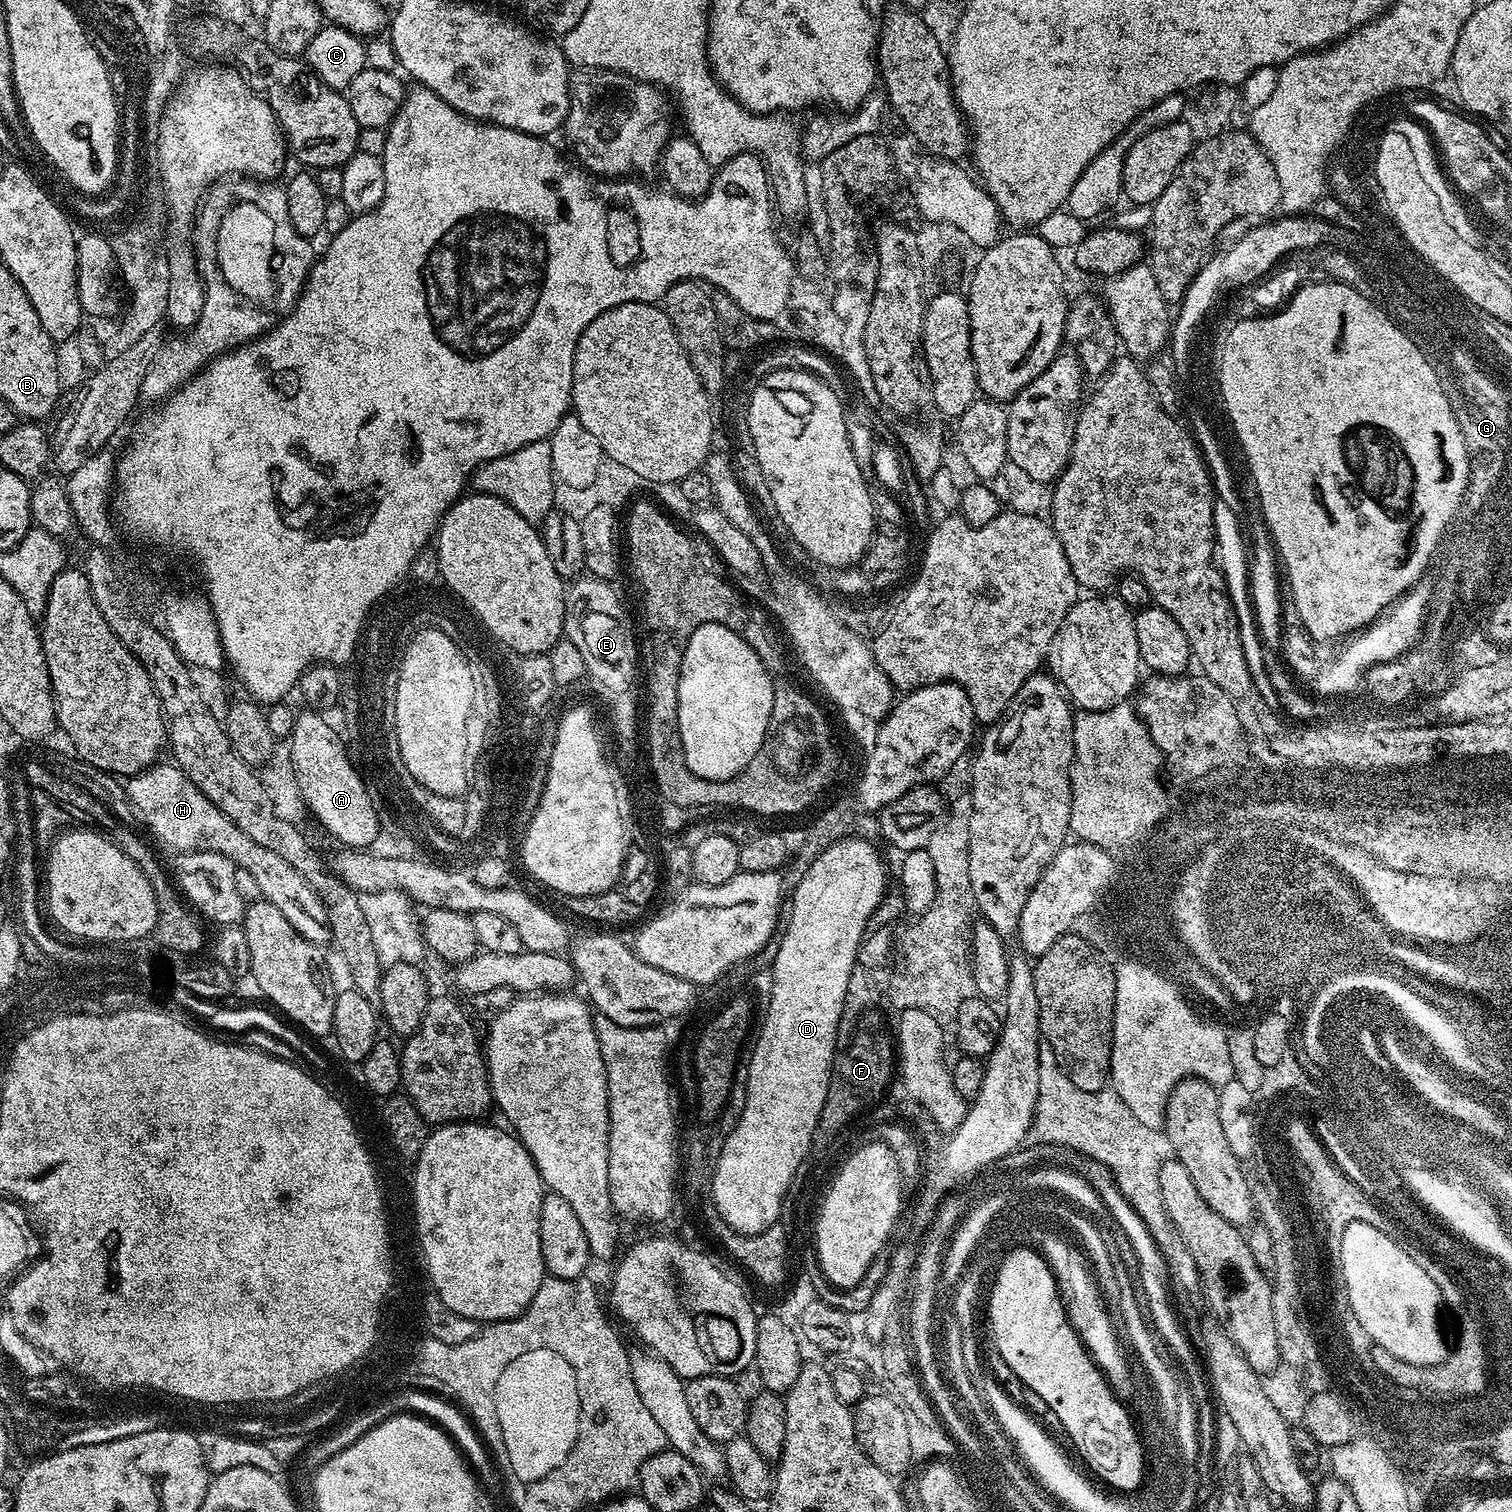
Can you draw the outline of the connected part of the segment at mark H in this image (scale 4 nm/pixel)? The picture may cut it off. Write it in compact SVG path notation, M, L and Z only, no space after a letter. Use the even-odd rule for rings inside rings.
M157 762L150 768L131 777L128 784L128 800L132 803L134 811L140 815L142 823L148 827L147 835L153 841L165 844L168 848L173 848L173 853L181 852L213 852L214 854L226 854L230 862L234 862L237 868L246 870L249 874L254 874L254 879L258 881L258 890L263 900L278 906L282 910L284 917L306 938L311 944L317 946L326 945L331 941L332 931L326 918L326 910L322 910L322 902L314 890L310 890L310 885L306 883L306 878L286 862L286 858L281 858L274 854L274 850L266 850L266 846L258 846L250 834L242 834L194 782L175 763Z

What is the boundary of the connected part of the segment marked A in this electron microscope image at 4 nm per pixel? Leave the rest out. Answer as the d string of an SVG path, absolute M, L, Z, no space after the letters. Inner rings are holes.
M304 710L296 717L296 725L290 737L292 745L293 772L300 787L301 797L305 802L307 811L333 836L336 840L341 840L341 845L352 850L364 850L376 840L376 835L382 832L379 819L372 815L372 808L369 807L368 799L364 796L363 788L360 788L360 781L352 774L352 769L348 766L348 761L341 752L340 744L337 744L335 732L327 725L326 720L318 712Z

